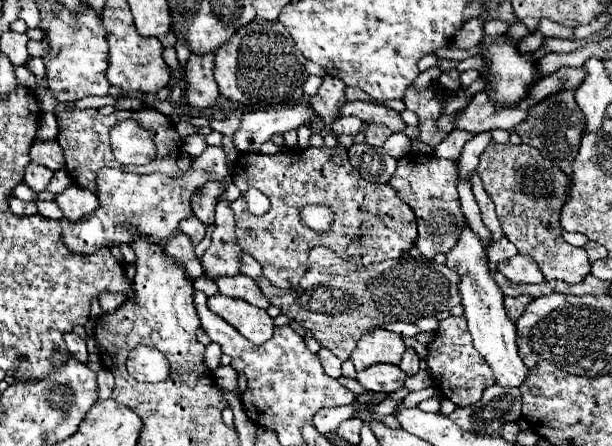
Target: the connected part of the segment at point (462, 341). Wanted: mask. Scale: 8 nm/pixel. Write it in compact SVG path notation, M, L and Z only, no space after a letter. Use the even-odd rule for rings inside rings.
M450 316L442 320L432 344L428 346L426 362L428 362L434 386L440 390L444 398L452 400L456 406L470 406L478 402L482 398L484 388L494 384L494 374L490 366L484 362L484 358L480 358L480 354L472 346L472 336L468 334L464 316L458 316L458 318Z

